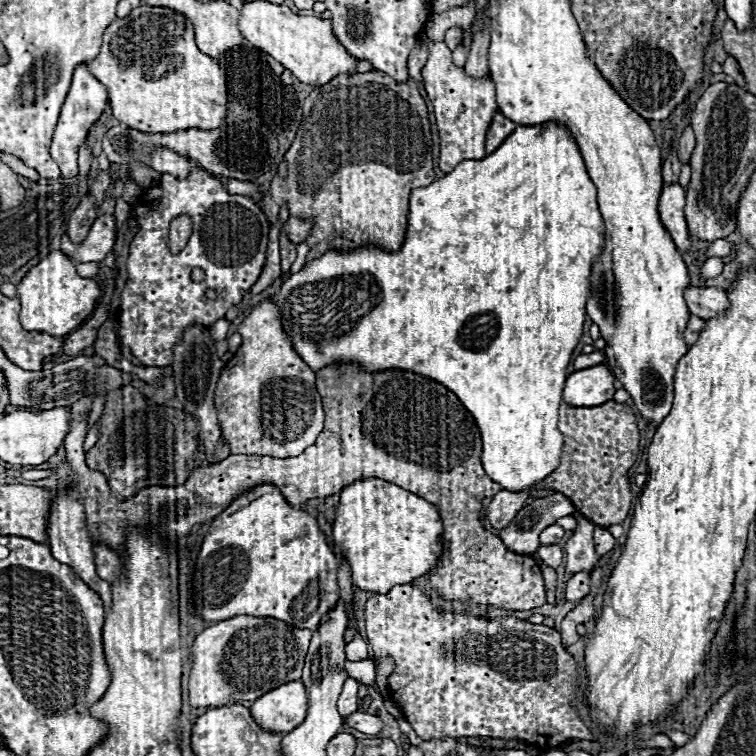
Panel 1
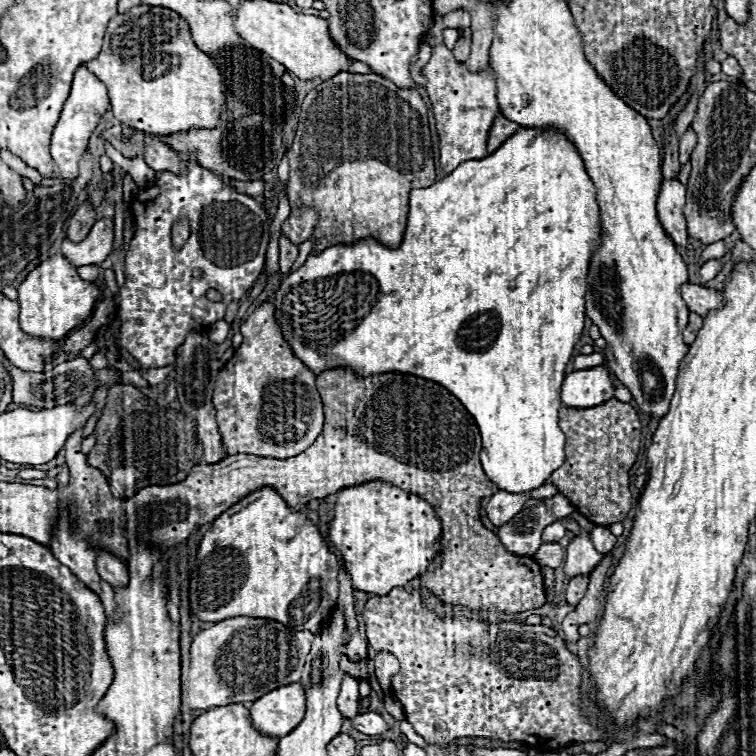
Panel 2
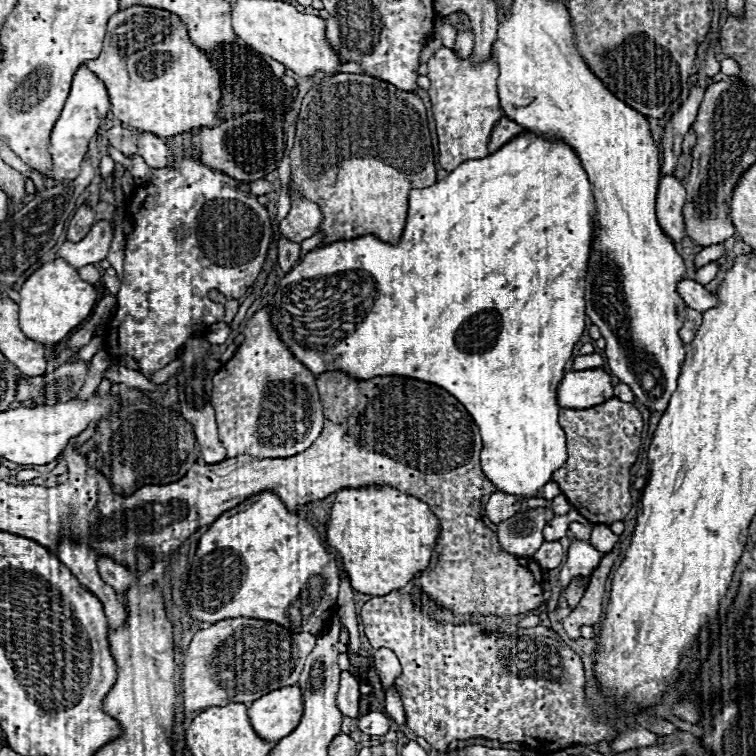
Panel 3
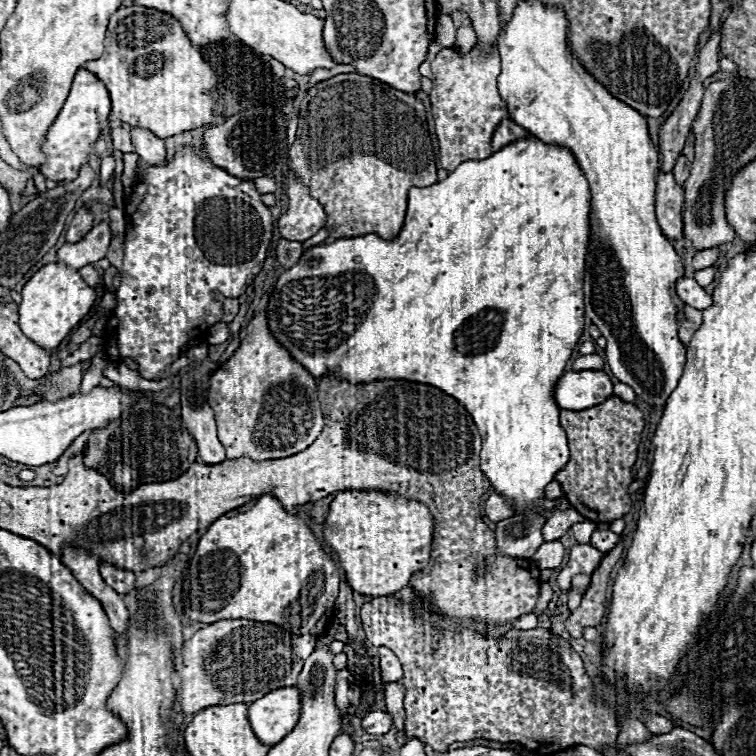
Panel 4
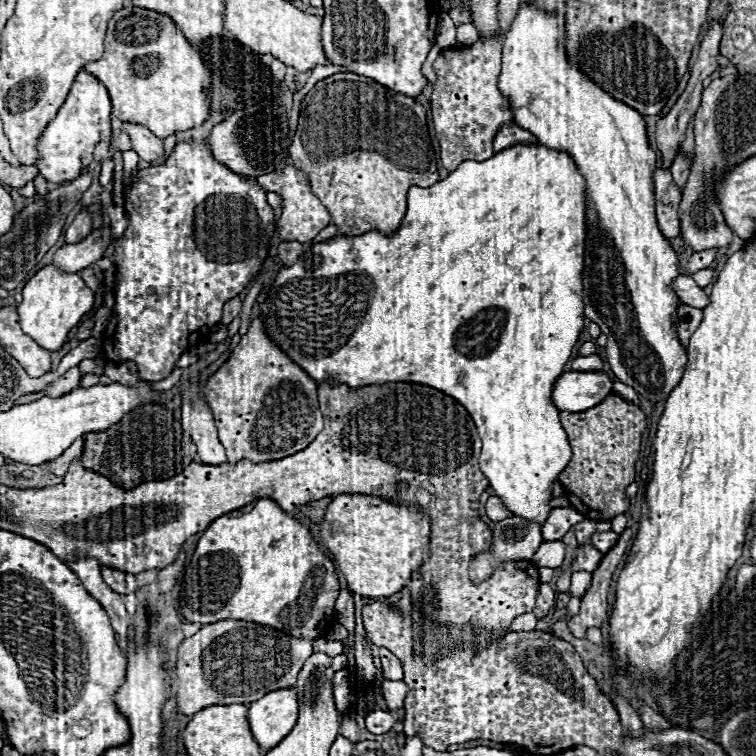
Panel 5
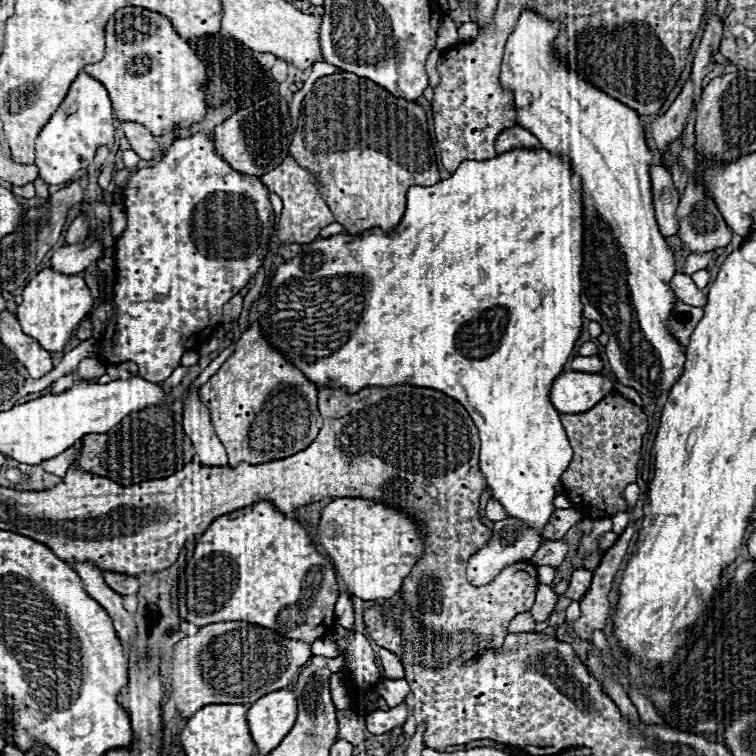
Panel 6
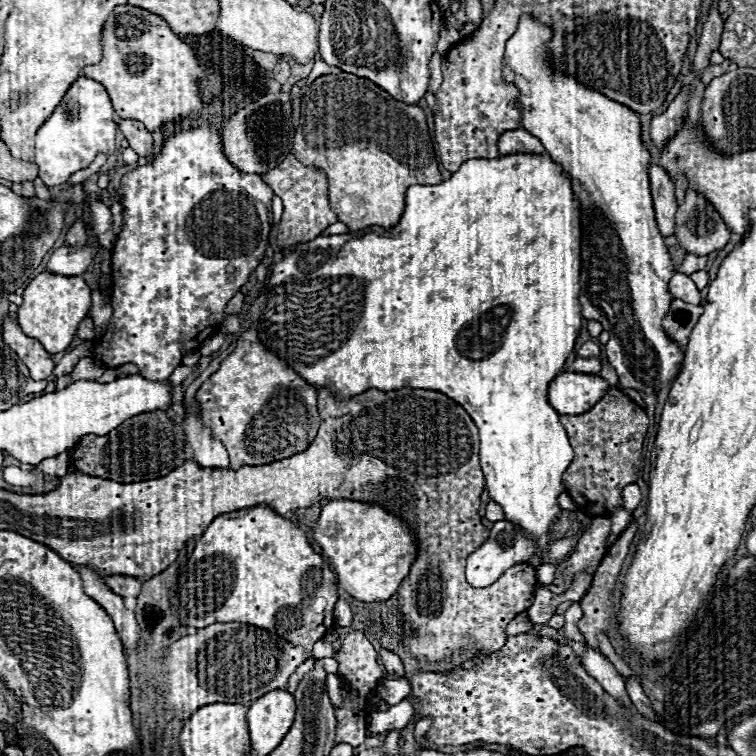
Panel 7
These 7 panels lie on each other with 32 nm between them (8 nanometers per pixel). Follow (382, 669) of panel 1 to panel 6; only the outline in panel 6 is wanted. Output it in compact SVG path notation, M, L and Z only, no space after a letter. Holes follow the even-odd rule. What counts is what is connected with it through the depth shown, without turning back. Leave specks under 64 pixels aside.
M380 648L378 652L380 660L382 660L382 666L384 666L384 672L388 678L392 680L398 680L398 678L404 678L404 670L402 670L402 662L398 656L394 656L384 648Z

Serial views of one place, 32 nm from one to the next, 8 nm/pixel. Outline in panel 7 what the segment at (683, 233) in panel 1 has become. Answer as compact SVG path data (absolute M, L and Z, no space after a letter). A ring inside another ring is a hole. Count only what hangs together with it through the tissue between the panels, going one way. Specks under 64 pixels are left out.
M652 164L648 168L650 176L650 188L652 188L652 200L656 210L656 222L664 236L674 234L674 214L676 214L676 196L674 196L674 184L672 178L666 174L664 168Z

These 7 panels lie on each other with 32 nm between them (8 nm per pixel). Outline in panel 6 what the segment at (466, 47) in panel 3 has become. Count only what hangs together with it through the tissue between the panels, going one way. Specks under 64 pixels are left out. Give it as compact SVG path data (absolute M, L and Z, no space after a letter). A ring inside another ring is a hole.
M474 22L462 24L462 26L458 28L458 38L464 40L464 42L472 42L476 36L478 36L478 24L474 24Z

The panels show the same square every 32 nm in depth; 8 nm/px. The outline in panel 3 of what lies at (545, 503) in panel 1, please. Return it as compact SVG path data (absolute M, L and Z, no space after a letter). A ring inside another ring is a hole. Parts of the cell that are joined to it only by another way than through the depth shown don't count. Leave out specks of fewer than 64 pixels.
M560 494L554 500L550 500L548 508L532 508L526 512L516 512L516 516L504 520L504 524L498 524L496 536L500 548L512 556L530 558L544 542L542 528L556 514L566 514L568 510L572 510L572 506L566 500L566 496Z

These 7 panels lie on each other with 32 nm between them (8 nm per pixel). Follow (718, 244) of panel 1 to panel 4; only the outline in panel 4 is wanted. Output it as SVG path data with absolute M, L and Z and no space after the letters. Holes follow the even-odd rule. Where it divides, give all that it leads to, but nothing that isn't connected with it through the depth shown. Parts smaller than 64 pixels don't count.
M706 248L702 252L696 252L696 256L692 258L692 270L702 270L702 268L708 268L710 264L716 262L716 258L720 256L720 248Z

